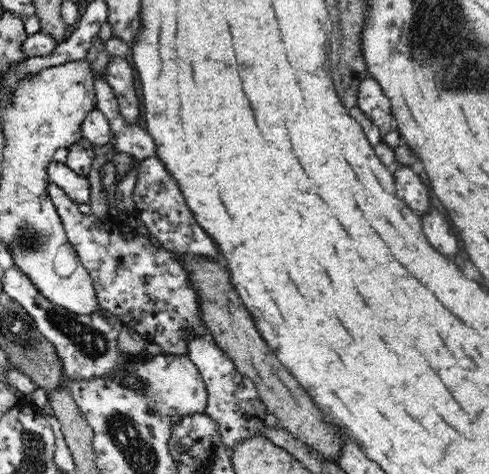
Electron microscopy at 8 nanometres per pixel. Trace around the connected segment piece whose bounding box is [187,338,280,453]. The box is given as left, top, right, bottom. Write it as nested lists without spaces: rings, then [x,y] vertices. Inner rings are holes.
[[[206,338],[195,339],[189,344],[189,360],[197,367],[197,370],[202,376],[202,381],[206,386],[208,404],[205,413],[210,416],[218,424],[218,433],[222,437],[222,443],[228,453],[233,451],[233,448],[241,443],[243,440],[261,436],[261,432],[268,427],[279,428],[278,418],[274,417],[264,405],[264,402],[258,396],[258,391],[253,382],[246,376],[237,371],[232,360],[230,360],[225,353],[217,346],[216,343],[206,340]]]

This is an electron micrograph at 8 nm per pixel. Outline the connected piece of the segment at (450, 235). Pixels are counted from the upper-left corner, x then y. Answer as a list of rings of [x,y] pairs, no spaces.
[[[430,210],[428,214],[422,216],[422,226],[424,226],[424,234],[430,240],[430,244],[444,256],[452,256],[458,252],[458,240],[448,224],[448,220],[438,212],[438,210]]]

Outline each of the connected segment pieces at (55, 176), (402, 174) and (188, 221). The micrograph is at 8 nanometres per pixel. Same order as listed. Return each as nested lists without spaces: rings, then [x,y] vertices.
[[[52,160],[48,166],[49,182],[57,184],[79,204],[88,203],[91,197],[87,175],[76,174],[66,163]]]
[[[398,164],[393,172],[395,178],[395,190],[398,196],[416,212],[426,212],[430,208],[430,194],[426,184],[420,180],[420,176],[414,172],[411,165]]]
[[[157,156],[147,157],[139,162],[136,180],[132,189],[132,200],[135,204],[135,213],[148,228],[147,237],[149,239],[158,240],[161,246],[169,251],[189,253],[192,256],[200,255],[206,259],[214,259],[224,263],[224,256],[219,254],[215,242],[196,222],[177,182],[170,176]]]

